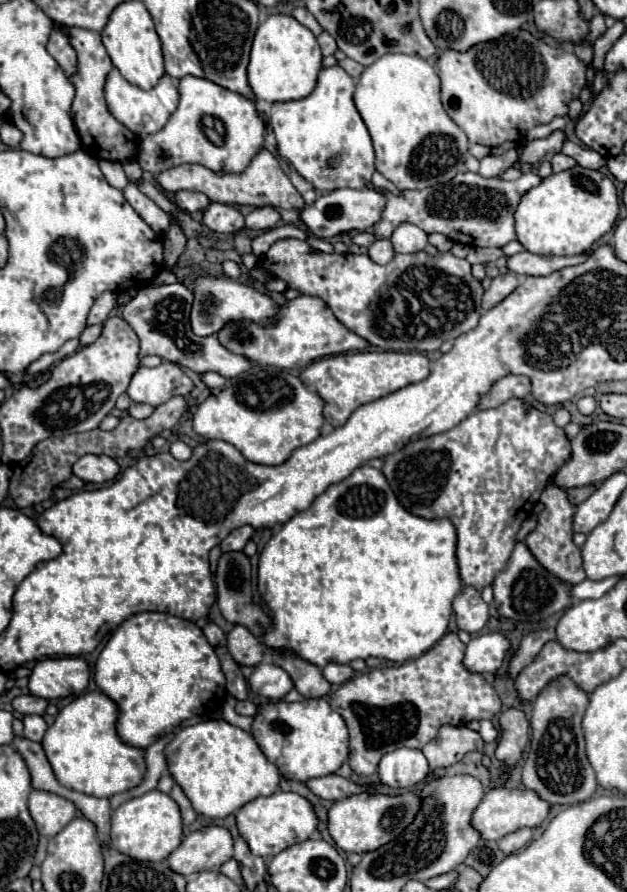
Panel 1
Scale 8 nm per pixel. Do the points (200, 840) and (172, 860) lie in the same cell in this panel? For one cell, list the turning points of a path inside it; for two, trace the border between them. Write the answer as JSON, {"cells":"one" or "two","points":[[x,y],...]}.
{"cells":"one","points":[[191,855]]}

